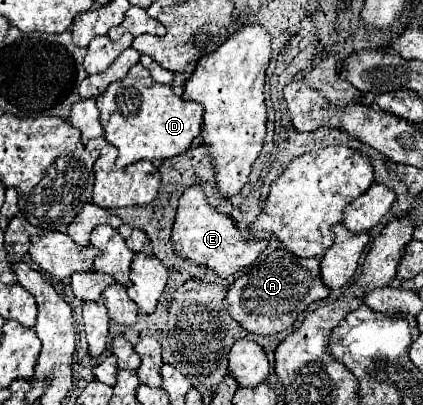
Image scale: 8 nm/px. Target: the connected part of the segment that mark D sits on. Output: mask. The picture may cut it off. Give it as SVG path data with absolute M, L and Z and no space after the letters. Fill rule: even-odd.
M142 64L132 66L126 78L108 86L96 98L96 106L104 126L104 138L118 148L118 168L140 160L166 160L186 152L200 134L204 114L200 104L176 96L170 86L156 84Z

